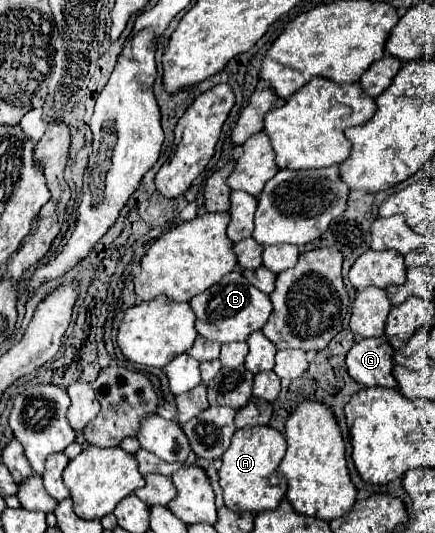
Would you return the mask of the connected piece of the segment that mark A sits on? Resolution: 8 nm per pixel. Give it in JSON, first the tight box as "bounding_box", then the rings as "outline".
{"bounding_box":[218,426,286,512],"outline":[[[272,426],[240,428],[232,436],[232,444],[222,454],[222,468],[218,470],[220,486],[224,488],[224,502],[234,512],[264,512],[274,510],[286,496],[286,478],[276,474],[280,460],[286,452],[286,440],[282,432]]]}

